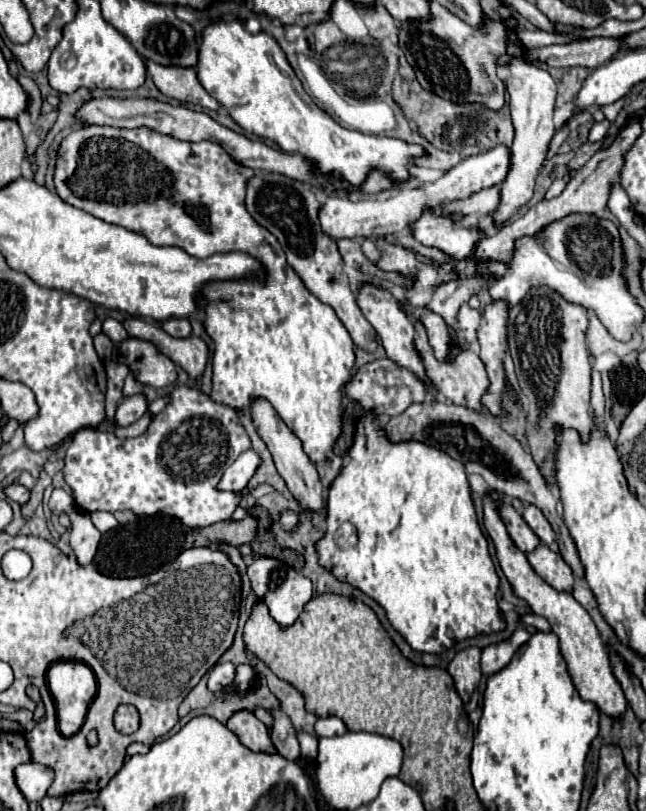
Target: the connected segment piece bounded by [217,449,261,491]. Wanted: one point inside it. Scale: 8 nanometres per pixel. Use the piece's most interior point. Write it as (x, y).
(236, 478)

